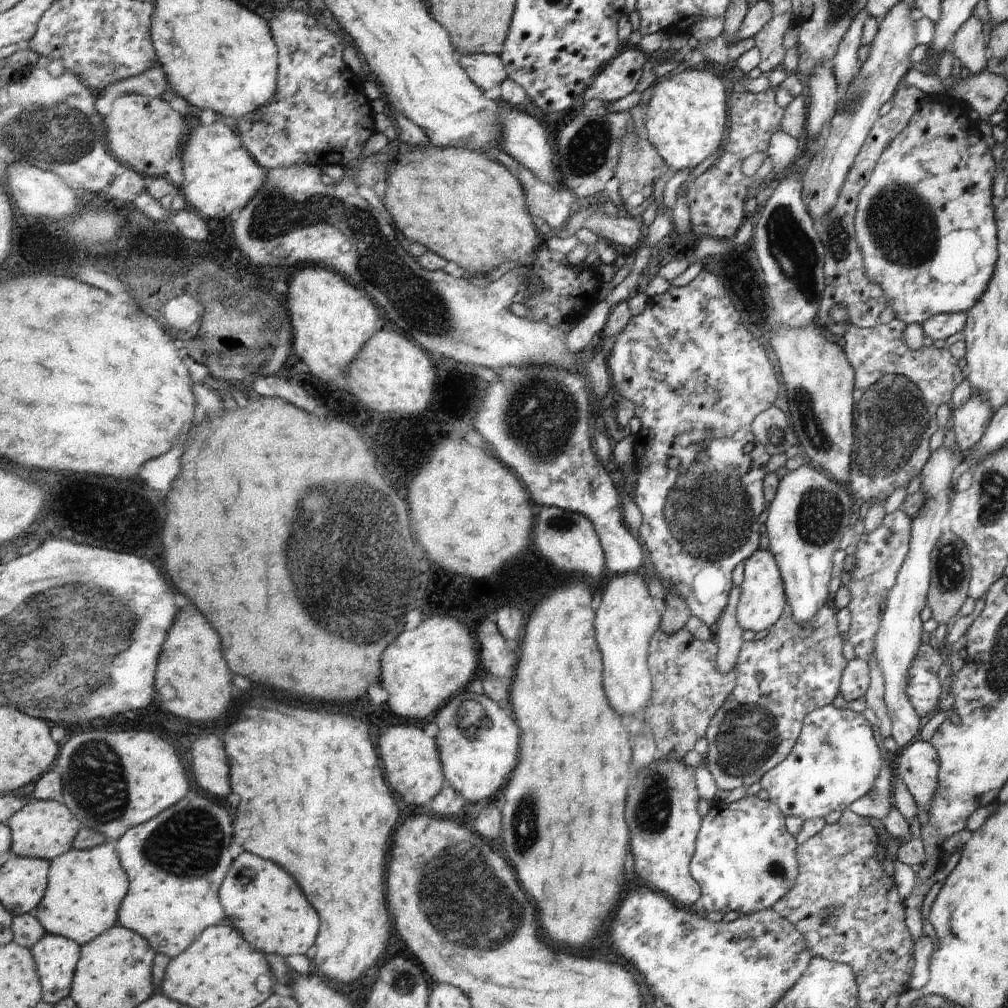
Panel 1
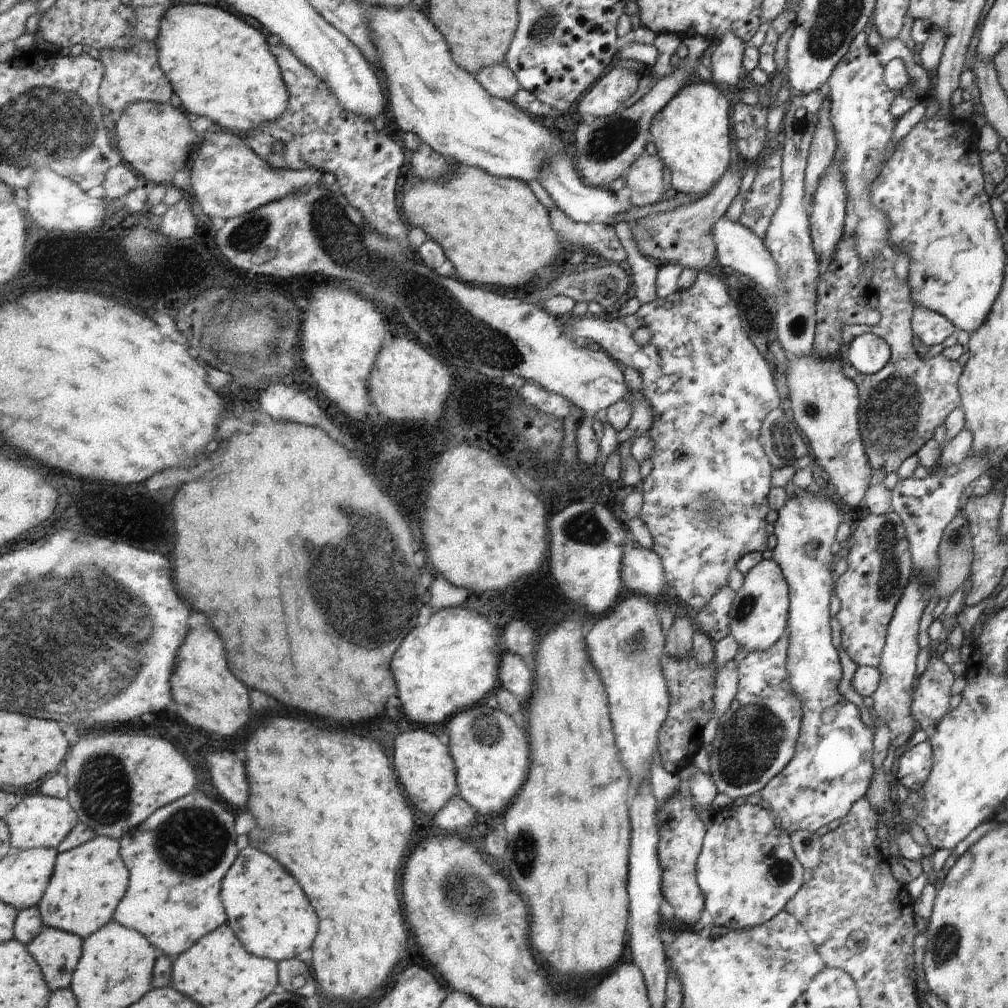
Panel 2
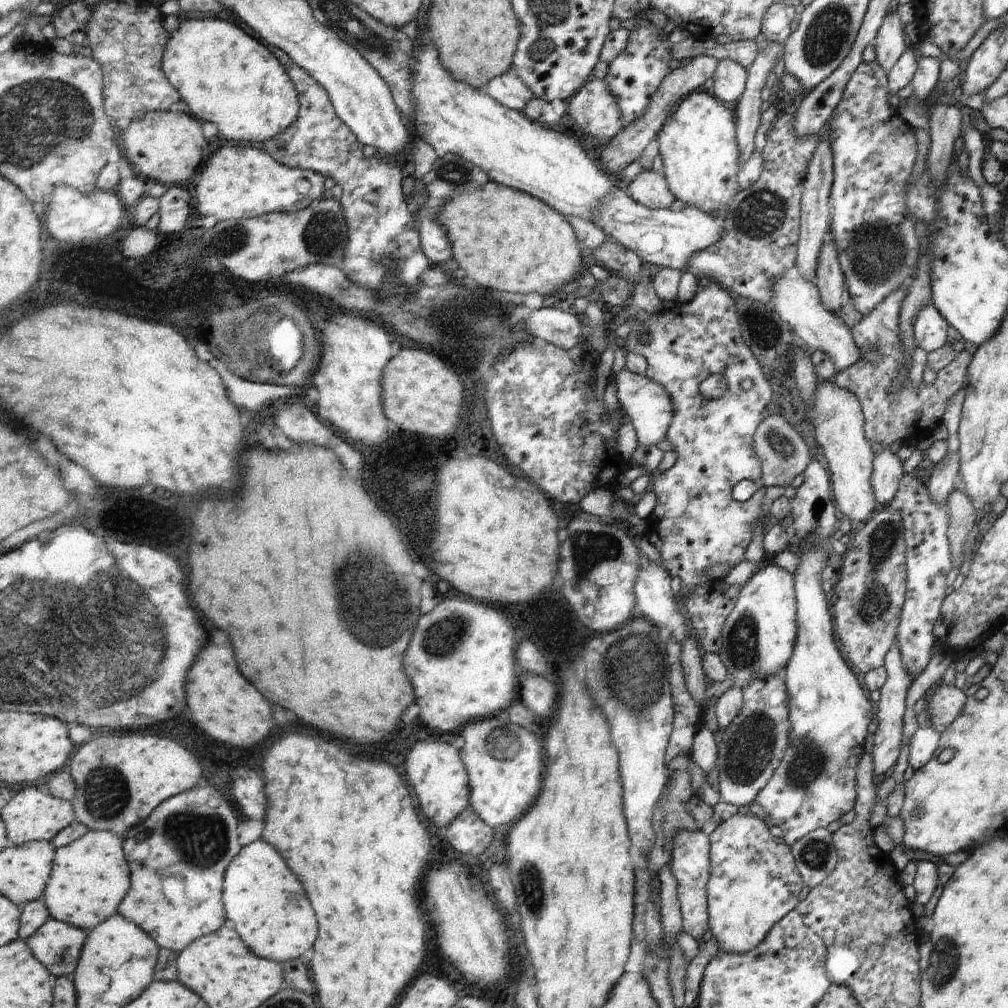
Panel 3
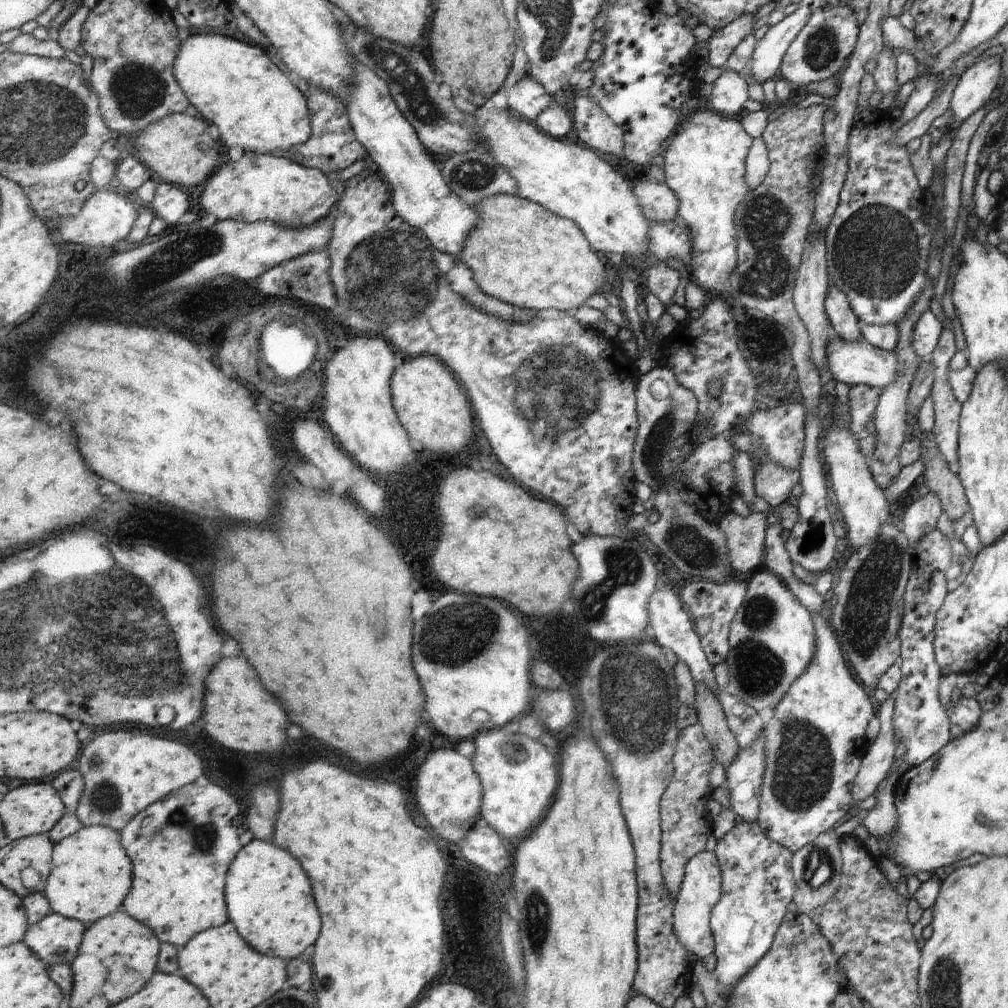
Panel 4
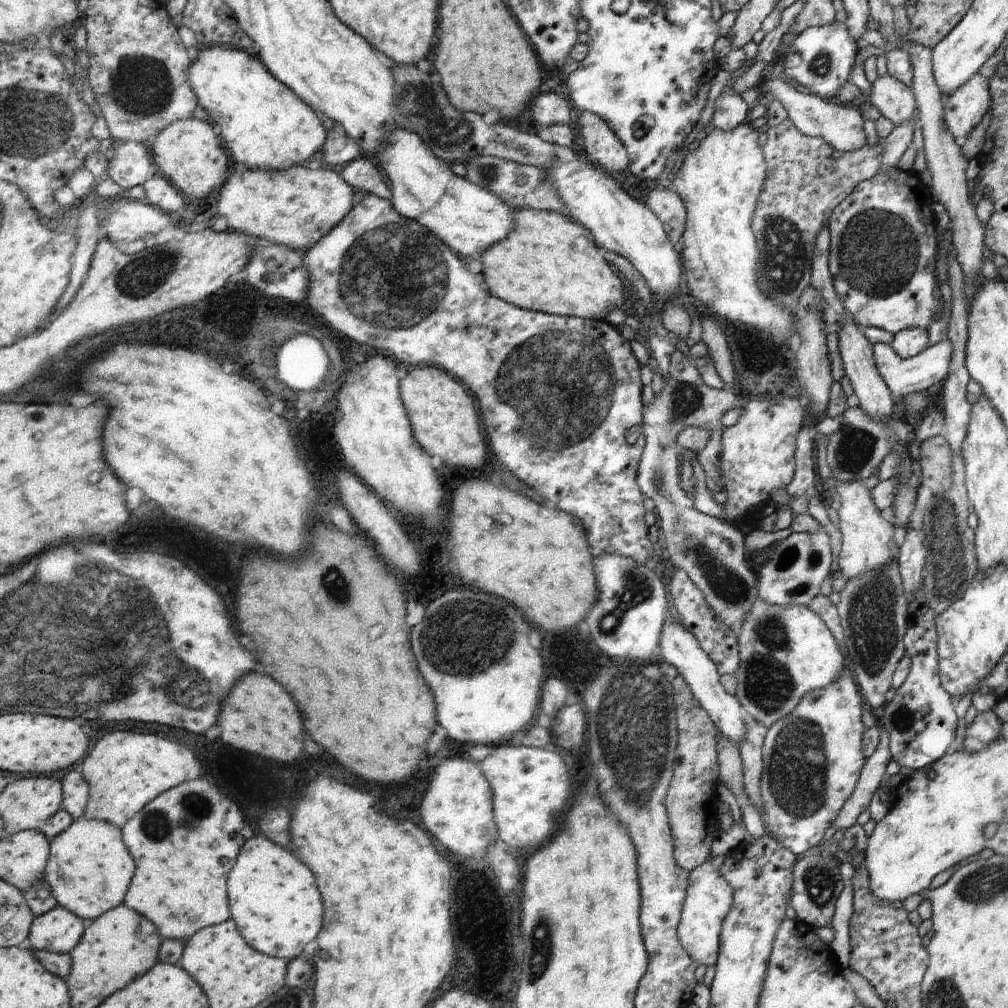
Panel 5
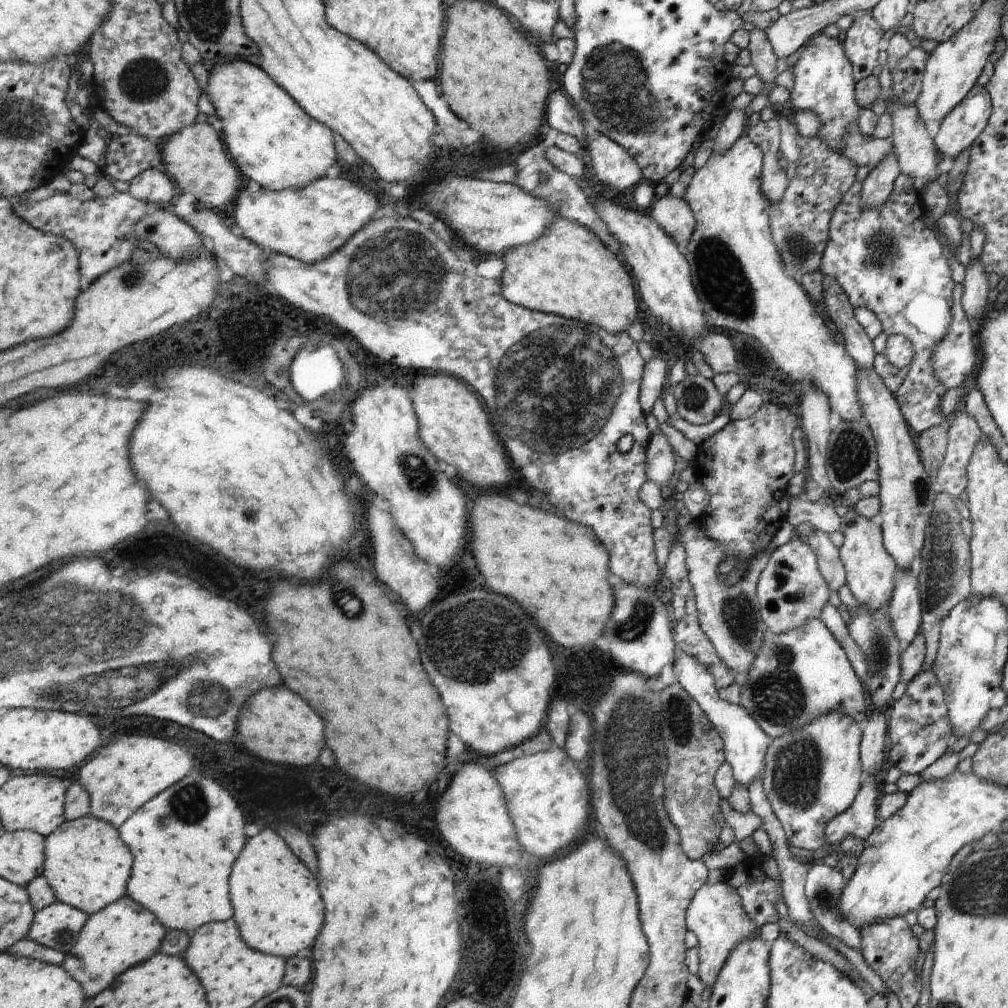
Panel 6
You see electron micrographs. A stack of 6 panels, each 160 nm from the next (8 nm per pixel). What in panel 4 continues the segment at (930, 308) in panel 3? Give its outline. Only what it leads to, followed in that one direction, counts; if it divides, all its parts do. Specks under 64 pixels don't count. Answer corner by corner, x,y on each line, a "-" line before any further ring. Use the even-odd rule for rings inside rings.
931,311
922,312
920,318
916,320
916,326
908,344
921,360
925,360
925,357
936,349
942,328
941,322

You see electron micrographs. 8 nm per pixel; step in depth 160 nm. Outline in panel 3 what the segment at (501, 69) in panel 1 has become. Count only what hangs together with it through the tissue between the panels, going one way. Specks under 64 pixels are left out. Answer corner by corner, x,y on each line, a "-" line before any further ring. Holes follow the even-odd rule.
506,73
493,78
484,90
498,99
504,106
524,111
526,105
536,98
534,91
522,80
520,76

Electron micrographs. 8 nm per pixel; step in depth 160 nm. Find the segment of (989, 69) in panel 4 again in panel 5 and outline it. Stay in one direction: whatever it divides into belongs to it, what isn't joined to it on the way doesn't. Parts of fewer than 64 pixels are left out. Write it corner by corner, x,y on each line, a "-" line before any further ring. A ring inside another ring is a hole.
974,74
964,86
944,100
944,124
948,134
954,140
968,136
988,113
990,104
988,79
982,74

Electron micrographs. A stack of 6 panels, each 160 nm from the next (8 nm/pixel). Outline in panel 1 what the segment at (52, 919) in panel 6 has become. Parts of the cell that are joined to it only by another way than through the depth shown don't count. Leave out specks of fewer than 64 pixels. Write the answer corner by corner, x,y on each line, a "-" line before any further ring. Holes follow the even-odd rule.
49,933
32,950
45,990
43,1000
57,1005
62,999
72,997
83,945

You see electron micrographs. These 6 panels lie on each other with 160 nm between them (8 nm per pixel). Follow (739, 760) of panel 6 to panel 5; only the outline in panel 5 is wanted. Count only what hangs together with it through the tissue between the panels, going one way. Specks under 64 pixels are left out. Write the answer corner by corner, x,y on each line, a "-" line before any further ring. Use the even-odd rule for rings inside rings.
669,620
669,623
662,634
661,659
664,665
672,665
678,669
681,676
686,678
694,692
694,698
710,715
713,723
716,724
717,730
724,734
732,744
738,744
744,740
746,736
746,724
744,724
745,710
737,702
737,699
723,690
722,684
719,682
721,676
718,675
714,662
702,651
702,648
696,642
694,634
688,632
680,620

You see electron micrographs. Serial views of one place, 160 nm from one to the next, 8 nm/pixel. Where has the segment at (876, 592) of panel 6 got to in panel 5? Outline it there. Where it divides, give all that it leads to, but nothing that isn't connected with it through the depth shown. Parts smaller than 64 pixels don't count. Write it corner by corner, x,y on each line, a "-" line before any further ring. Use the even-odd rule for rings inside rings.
858,480
840,482
835,486
840,494
836,507
840,515
839,530
842,534
842,545
836,567
848,580
866,574
868,570
882,570
888,562
897,562
899,548
894,541
895,528
882,517
872,500
871,490

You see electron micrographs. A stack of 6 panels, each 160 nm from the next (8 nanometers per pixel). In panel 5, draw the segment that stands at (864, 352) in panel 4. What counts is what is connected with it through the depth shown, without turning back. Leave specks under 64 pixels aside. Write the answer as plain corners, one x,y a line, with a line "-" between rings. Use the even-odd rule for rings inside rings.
948,338
908,359
900,358
888,344
871,345
876,368
878,368
880,376
886,382
886,386
888,386
892,395
896,397
904,397
910,392
923,392
931,386
945,381
946,376
948,376
948,368
950,368
950,360
952,360
952,342

